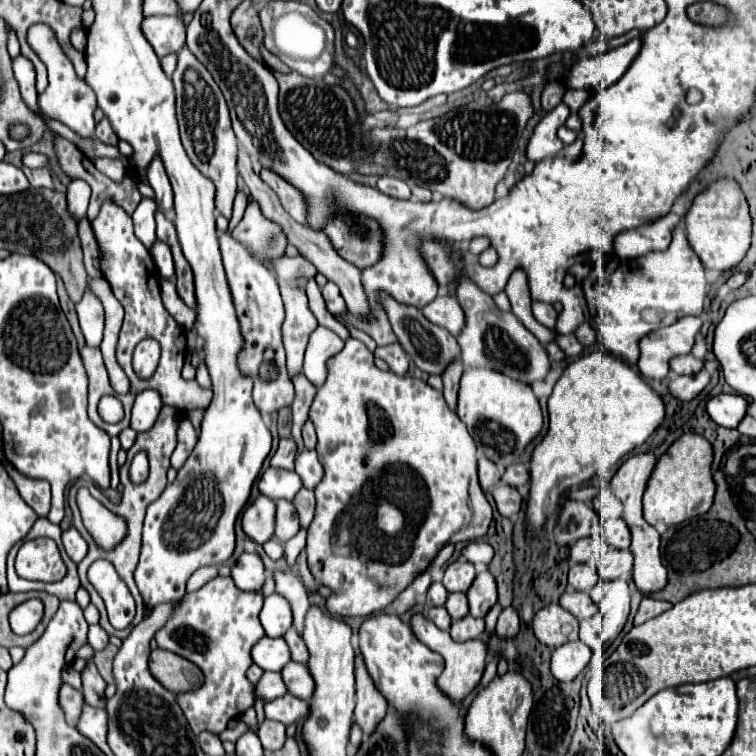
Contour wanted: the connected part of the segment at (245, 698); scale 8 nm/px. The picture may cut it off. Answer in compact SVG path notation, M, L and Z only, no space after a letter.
M214 577L196 593L186 593L174 605L170 621L154 635L158 647L192 661L204 673L204 685L196 691L176 693L178 707L188 717L194 735L202 731L218 735L230 719L238 719L240 713L254 705L254 685L246 679L246 669L252 665L250 649L264 637L258 619L262 601L258 593L240 591L232 577Z

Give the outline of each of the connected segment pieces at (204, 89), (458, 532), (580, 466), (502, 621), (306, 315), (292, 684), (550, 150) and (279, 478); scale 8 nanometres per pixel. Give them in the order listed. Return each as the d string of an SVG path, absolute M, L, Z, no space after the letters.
M184 49L178 55L178 67L172 75L174 87L176 87L176 117L180 125L180 139L186 149L186 155L194 163L194 167L206 175L214 187L216 196L214 199L216 215L224 215L230 219L232 215L232 201L236 195L236 149L238 141L234 137L228 105L224 101L224 95L212 75L198 63L198 59Z
M350 337L344 349L328 361L328 379L316 391L310 421L316 427L316 453L326 475L314 489L316 515L308 527L306 553L316 583L332 591L326 597L330 615L368 617L384 611L430 567L446 543L486 535L492 507L478 483L476 445L466 425L448 409L442 391L414 377L380 371L366 345Z
M592 351L564 369L548 399L548 415L548 435L536 445L530 463L530 499L526 515L532 533L542 525L554 523L560 499L570 489L570 483L592 479L600 461L616 463L642 445L662 423L664 401L626 361L606 351Z
M506 607L506 609L500 613L500 617L498 617L496 633L498 633L500 639L506 639L506 637L518 633L518 625L520 625L518 611L516 611L514 607Z
M280 283L280 293L286 309L286 317L282 323L282 343L288 357L288 375L292 379L302 373L304 349L310 333L318 327L318 321L308 309L308 299L302 289L296 289L290 283Z
M290 661L286 667L282 667L282 681L286 681L286 689L304 701L310 701L312 693L314 693L314 679L308 673L308 667L302 663L294 663Z
M558 103L548 115L542 117L542 121L536 125L534 129L534 135L528 143L528 159L538 163L542 161L544 157L550 157L550 155L558 155L564 147L564 143L556 137L556 129L568 119L570 115L570 109L566 103Z
M268 467L262 477L258 479L258 491L272 501L276 499L286 499L292 501L294 495L300 491L302 481L296 471L286 471L286 469L274 469Z

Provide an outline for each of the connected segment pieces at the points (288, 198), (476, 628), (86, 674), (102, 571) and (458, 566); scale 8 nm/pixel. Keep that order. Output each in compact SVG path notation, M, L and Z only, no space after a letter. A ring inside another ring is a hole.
M268 169L260 171L260 179L278 195L284 211L298 223L306 225L306 203L302 193L298 193L298 189L294 189L290 183L286 183L282 177L278 177L276 173L270 173Z
M466 615L458 621L452 621L450 637L454 641L470 641L470 639L480 637L482 631L484 631L484 619L474 619L474 617Z
M92 659L86 661L86 667L82 669L82 695L84 695L84 703L92 705L92 707L100 707L104 709L104 679L100 677L100 673L96 671L96 665Z
M97 560L96 563L92 563L92 567L88 569L88 581L102 597L110 623L116 629L120 629L120 607L126 607L124 599L126 593L130 593L126 584L107 560Z
M458 559L458 561L454 561L454 563L450 563L446 567L442 583L444 583L444 587L446 587L448 593L454 593L454 591L462 591L464 593L472 585L474 577L476 577L474 565L468 563L468 561Z

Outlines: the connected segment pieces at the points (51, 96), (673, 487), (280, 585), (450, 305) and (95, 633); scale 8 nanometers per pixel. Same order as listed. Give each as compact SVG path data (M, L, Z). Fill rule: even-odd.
M37 23L30 27L27 33L27 41L30 47L35 51L39 58L46 63L48 73L48 87L46 91L38 97L40 107L44 113L48 113L48 117L62 121L64 125L68 125L74 133L78 133L80 137L88 139L94 135L94 109L96 109L96 97L94 91L90 89L90 85L86 85L84 79L76 77L76 71L70 63L70 59L64 59L62 50L58 42L47 42L47 36L55 36L54 32L48 25ZM39 44L54 44L49 50L44 50Z
M686 433L678 437L664 455L658 457L656 467L648 479L642 507L644 519L650 525L664 523L664 525L678 525L686 519L706 513L712 507L716 485L712 481L712 445L696 433Z
M272 571L270 573L274 577L276 583L276 591L288 599L290 607L292 607L292 619L294 619L294 627L298 631L298 635L302 635L304 629L304 617L306 611L310 609L310 601L308 601L308 593L302 587L300 579L292 573L284 573L284 571Z
M438 295L432 303L428 303L428 305L422 309L422 313L424 313L424 317L426 317L430 323L444 327L444 329L450 331L454 337L456 337L458 331L462 331L464 313L462 313L462 307L458 305L456 297Z
M99 624L90 625L88 627L87 642L92 649L100 651L100 649L104 649L108 645L108 635Z

